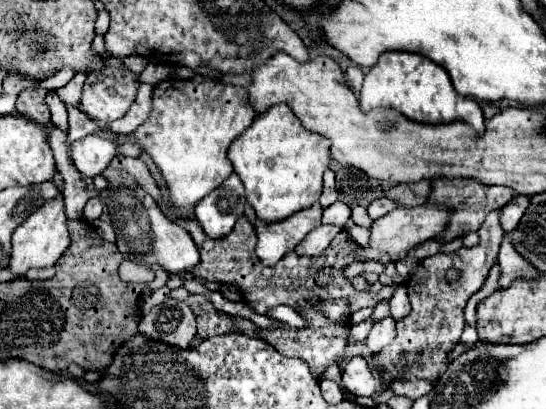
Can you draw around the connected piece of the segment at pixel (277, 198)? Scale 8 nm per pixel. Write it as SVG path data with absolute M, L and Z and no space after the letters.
M277 104L269 108L265 114L257 116L253 124L233 140L229 148L229 160L235 168L235 174L241 178L245 186L247 202L255 208L257 218L261 222L281 222L281 218L289 218L291 214L315 204L323 190L323 172L329 168L329 146L331 142L321 134L309 132L303 128L299 118L289 110L287 104Z

